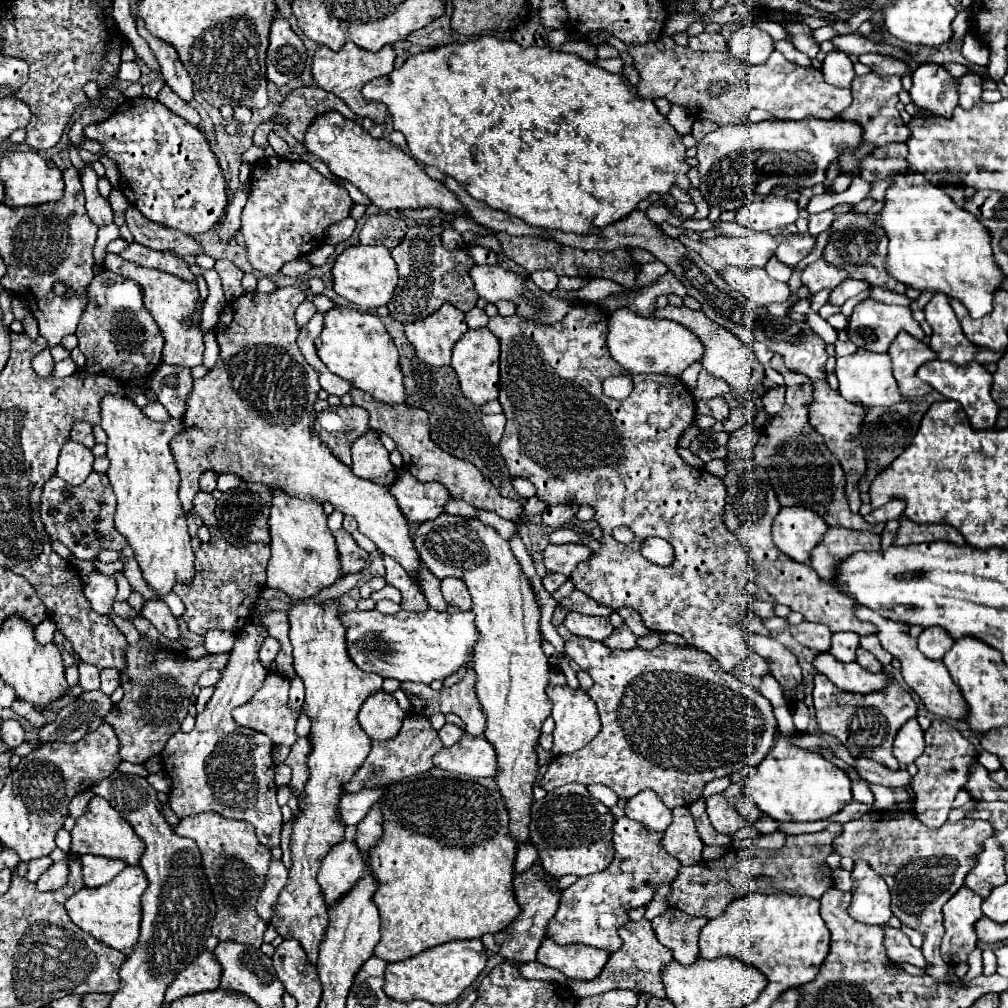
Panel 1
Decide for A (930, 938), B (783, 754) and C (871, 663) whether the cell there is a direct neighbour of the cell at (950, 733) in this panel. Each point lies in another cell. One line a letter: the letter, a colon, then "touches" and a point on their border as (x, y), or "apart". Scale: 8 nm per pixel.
A: touches (928, 826)
B: apart
C: apart

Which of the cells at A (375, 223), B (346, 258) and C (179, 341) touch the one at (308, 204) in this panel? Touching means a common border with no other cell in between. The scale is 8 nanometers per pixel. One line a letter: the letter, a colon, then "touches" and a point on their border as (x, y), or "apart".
A: apart
B: apart
C: apart

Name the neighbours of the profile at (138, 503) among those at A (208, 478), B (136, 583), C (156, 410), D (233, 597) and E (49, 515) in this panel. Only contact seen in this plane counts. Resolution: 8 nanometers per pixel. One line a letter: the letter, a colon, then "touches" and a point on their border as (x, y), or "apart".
A: apart
B: touches (142, 577)
C: touches (153, 419)
D: touches (194, 567)
E: touches (115, 509)

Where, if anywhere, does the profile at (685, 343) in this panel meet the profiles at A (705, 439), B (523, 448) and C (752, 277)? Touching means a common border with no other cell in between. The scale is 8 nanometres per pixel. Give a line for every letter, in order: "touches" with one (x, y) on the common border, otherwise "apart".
A: apart
B: touches (622, 364)
C: apart

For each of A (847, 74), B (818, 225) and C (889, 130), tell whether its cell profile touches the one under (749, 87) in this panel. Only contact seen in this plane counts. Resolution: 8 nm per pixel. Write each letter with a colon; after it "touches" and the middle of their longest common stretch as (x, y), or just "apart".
A: touches (831, 84)
B: apart
C: touches (850, 104)

